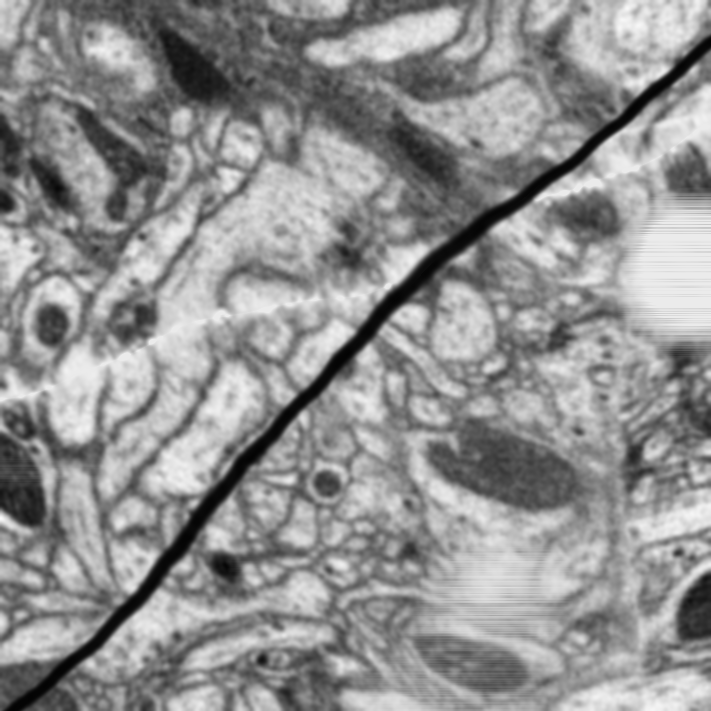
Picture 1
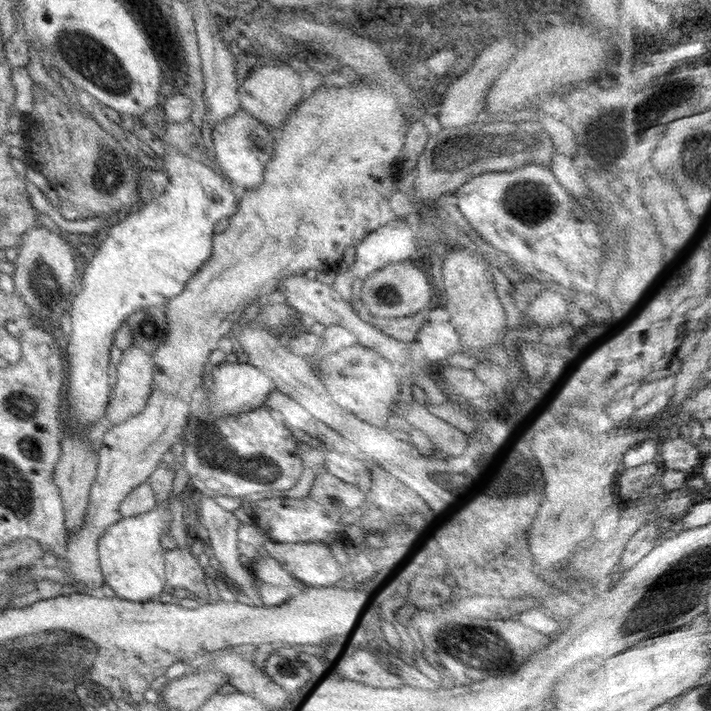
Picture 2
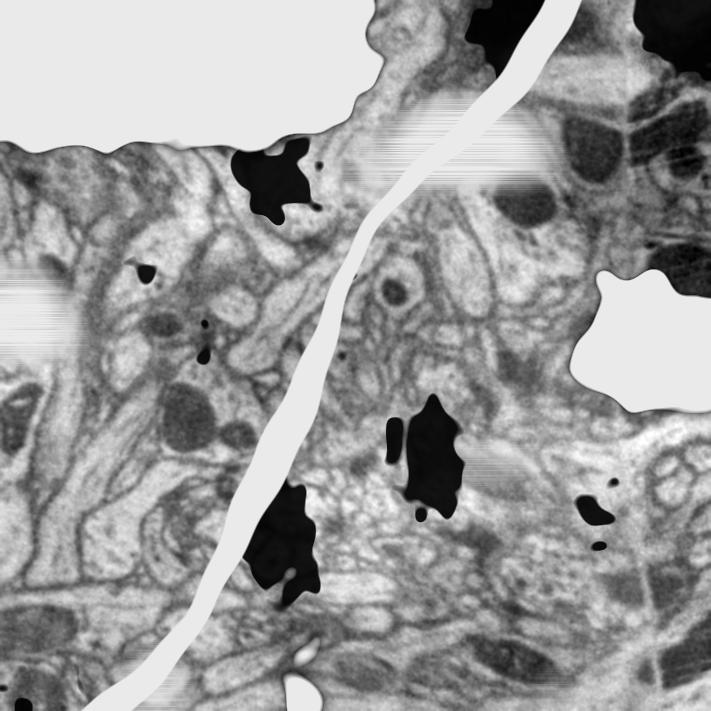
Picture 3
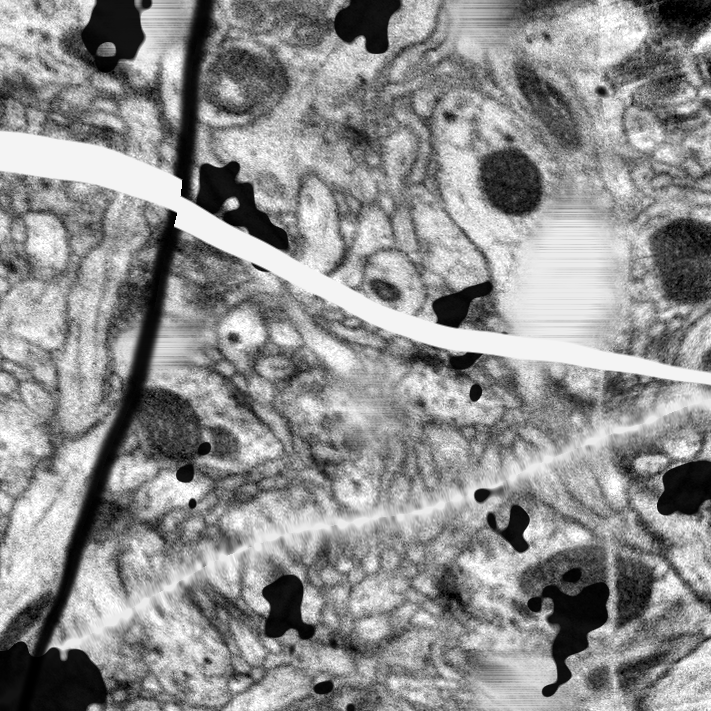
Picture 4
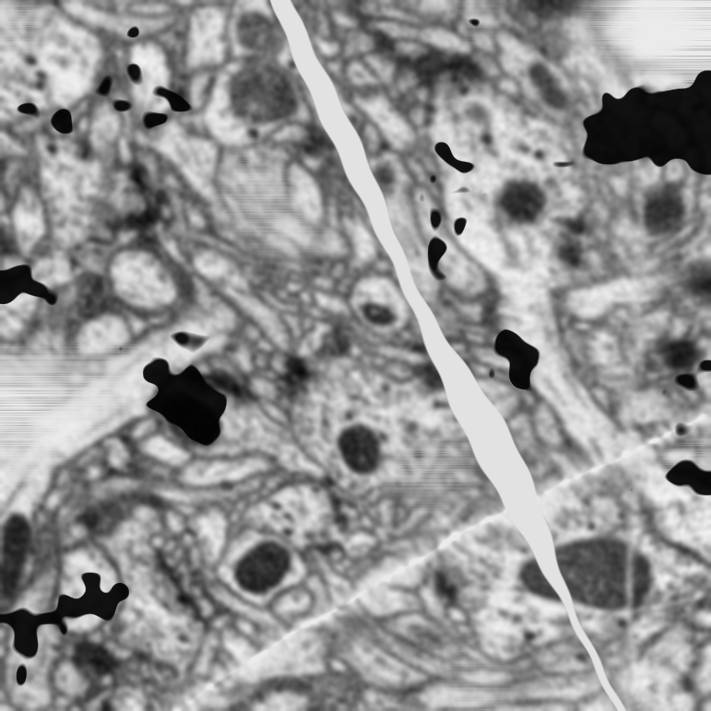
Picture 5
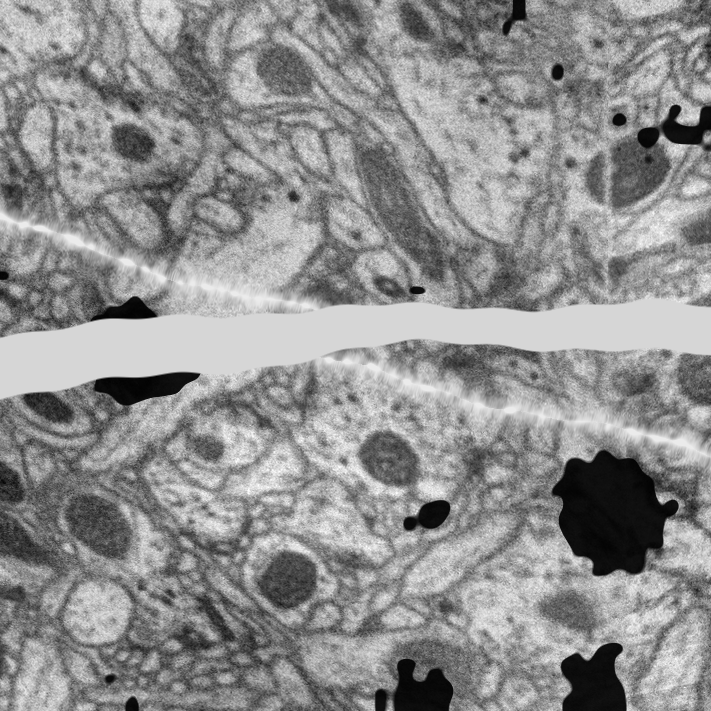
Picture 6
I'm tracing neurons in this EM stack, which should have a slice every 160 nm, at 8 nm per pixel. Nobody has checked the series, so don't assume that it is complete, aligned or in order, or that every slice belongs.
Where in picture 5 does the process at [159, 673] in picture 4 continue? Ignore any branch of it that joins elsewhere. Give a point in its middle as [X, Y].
[152, 618]

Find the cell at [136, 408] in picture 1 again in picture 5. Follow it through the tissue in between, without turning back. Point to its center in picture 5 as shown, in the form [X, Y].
[101, 335]

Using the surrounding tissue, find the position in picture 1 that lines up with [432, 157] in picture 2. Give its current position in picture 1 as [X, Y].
[435, 182]

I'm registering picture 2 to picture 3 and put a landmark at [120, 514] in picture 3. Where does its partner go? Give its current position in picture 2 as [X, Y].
[142, 532]

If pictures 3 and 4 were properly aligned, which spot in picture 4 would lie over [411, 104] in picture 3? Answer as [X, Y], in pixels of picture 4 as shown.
[398, 93]

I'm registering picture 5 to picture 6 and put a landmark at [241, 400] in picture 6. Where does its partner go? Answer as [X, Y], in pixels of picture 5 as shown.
[222, 380]

